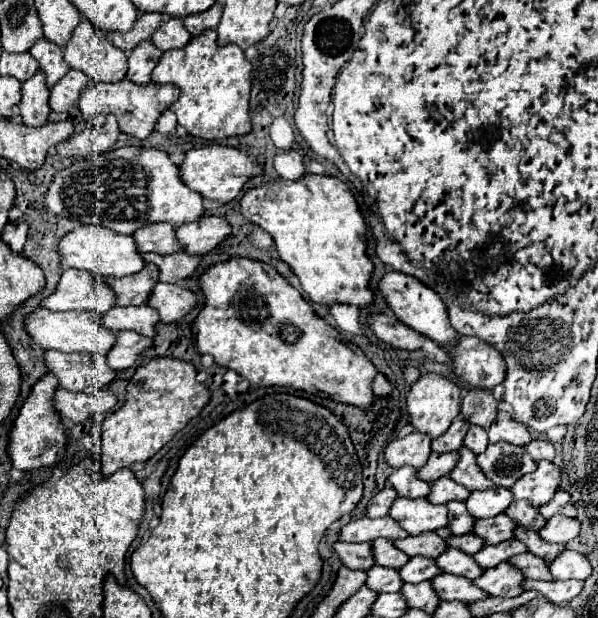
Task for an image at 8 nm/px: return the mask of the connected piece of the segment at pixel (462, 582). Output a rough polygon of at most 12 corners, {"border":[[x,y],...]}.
{"border":[[455,574],[431,580],[443,600],[489,598],[471,580]]}

